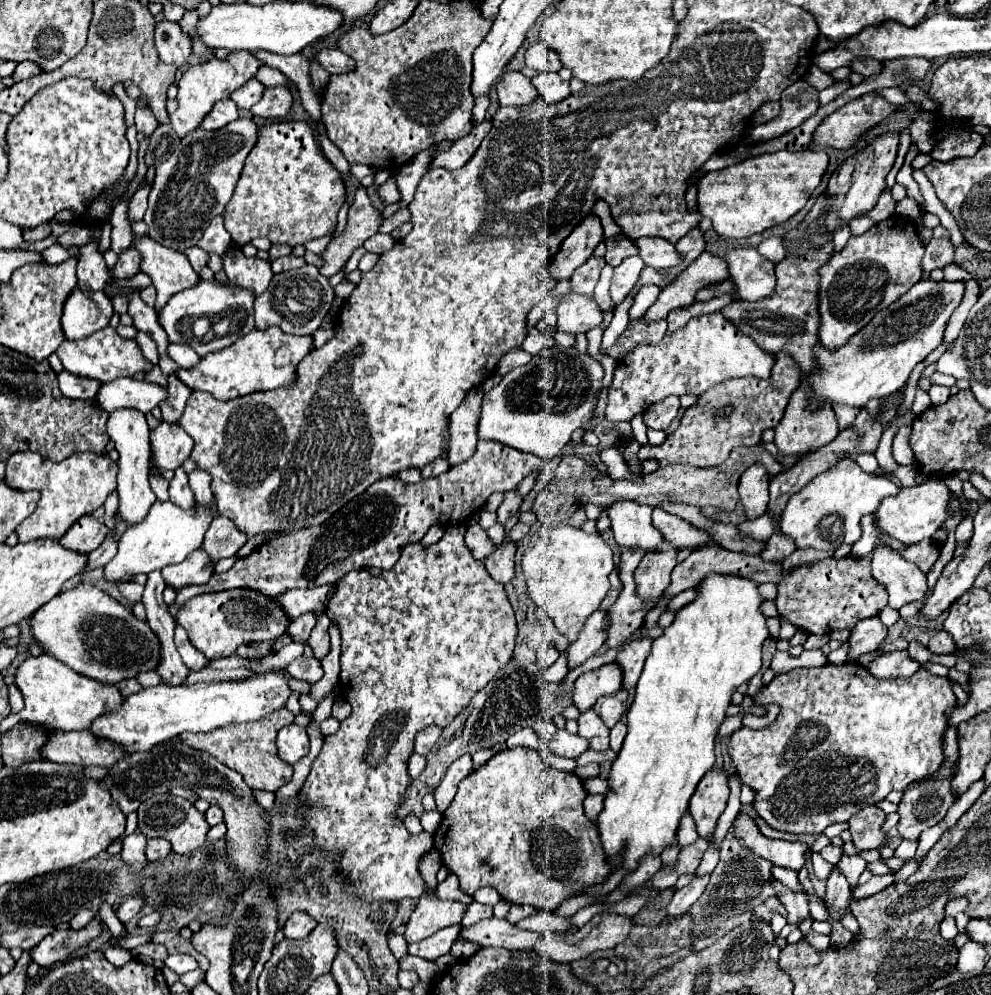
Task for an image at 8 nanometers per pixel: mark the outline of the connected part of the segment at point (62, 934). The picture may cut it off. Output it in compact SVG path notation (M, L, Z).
M92 919L86 927L74 931L74 929L56 929L48 937L44 937L34 949L32 949L32 961L48 967L58 961L68 961L72 953L84 945L88 945L92 939L96 939L102 933L104 925L100 919Z

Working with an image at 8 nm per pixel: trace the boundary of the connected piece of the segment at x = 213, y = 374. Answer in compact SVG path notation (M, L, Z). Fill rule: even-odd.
M268 327L264 331L254 329L248 335L240 337L234 345L210 353L202 357L200 367L194 369L178 369L178 377L190 389L200 389L212 393L216 399L228 401L234 397L250 395L256 391L292 387L296 383L296 367L298 363L312 353L312 337L304 335L288 335L280 327Z

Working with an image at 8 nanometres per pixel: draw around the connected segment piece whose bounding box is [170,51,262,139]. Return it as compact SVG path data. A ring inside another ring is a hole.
M236 51L236 53L230 53L224 61L210 59L204 65L190 67L182 75L182 79L178 83L178 111L170 115L176 135L180 139L184 139L192 131L196 131L213 105L216 105L215 102L228 99L232 95L232 91L236 91L236 87L242 87L248 79L255 77L261 66L262 63L255 57L252 57L248 51Z

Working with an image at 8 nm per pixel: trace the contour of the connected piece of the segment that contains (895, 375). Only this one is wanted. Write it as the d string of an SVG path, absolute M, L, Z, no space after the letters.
M918 281L896 303L878 311L846 345L838 349L828 349L822 343L814 345L814 371L800 375L800 381L808 383L814 393L808 401L808 409L818 411L824 403L830 407L848 405L862 409L870 399L898 391L908 381L912 369L942 343L946 323L960 305L962 295L964 283L960 281Z

